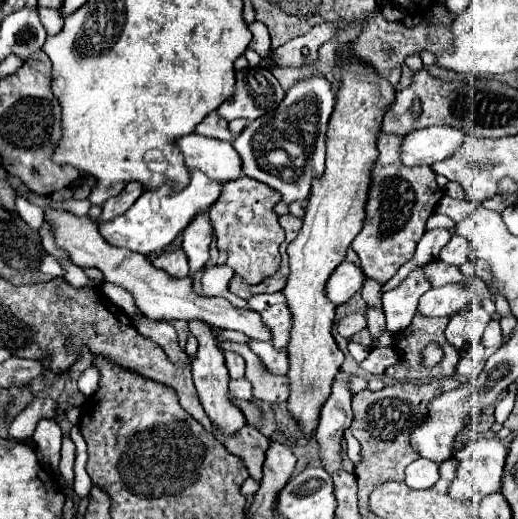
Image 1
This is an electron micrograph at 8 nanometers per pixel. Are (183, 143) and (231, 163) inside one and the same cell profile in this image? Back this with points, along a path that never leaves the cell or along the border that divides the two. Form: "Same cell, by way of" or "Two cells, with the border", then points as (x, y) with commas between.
Same cell, by way of (208, 153)

